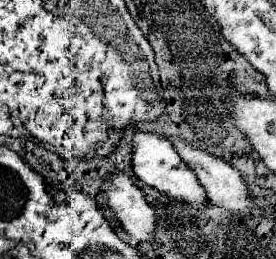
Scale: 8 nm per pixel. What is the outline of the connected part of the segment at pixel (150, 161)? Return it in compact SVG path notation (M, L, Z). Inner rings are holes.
M135 130L133 140L131 140L131 162L133 162L133 172L135 176L145 182L147 186L157 188L159 192L165 192L167 196L173 196L177 200L185 200L191 204L205 204L207 196L205 190L199 186L195 174L187 168L187 164L181 160L177 152L173 152L173 146L167 138L159 138L157 134Z

